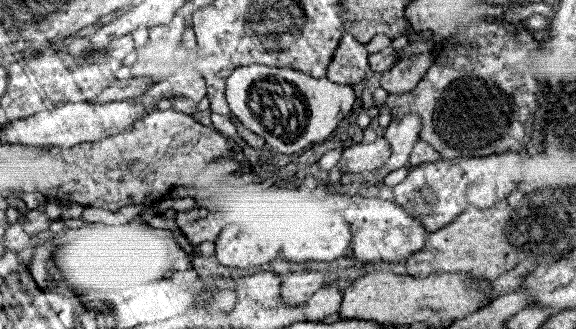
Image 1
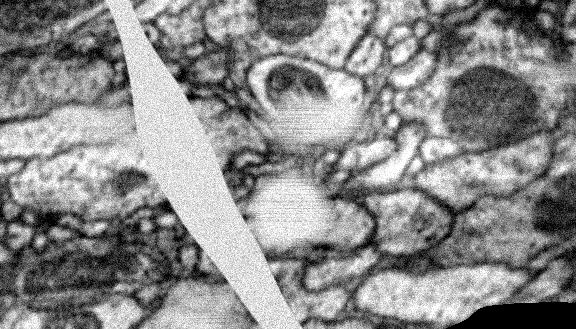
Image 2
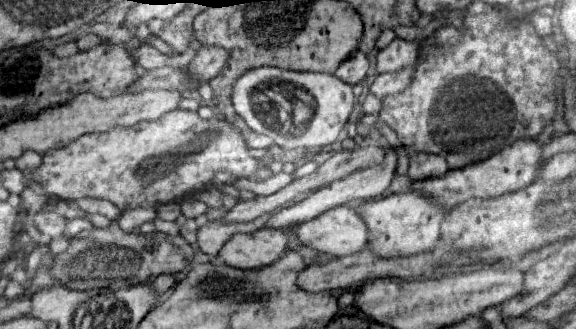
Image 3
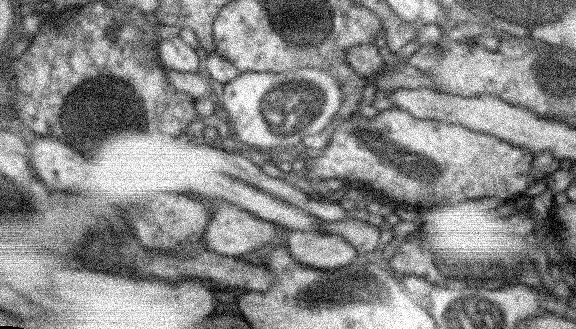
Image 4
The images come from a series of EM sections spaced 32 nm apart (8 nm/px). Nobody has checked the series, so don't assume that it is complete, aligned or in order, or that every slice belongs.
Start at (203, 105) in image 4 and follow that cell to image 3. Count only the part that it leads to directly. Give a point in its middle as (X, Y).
(372, 105)

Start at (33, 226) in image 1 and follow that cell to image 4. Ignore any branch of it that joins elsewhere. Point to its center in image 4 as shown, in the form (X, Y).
(518, 225)

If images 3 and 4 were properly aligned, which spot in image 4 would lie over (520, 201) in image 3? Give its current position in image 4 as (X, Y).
(55, 201)

